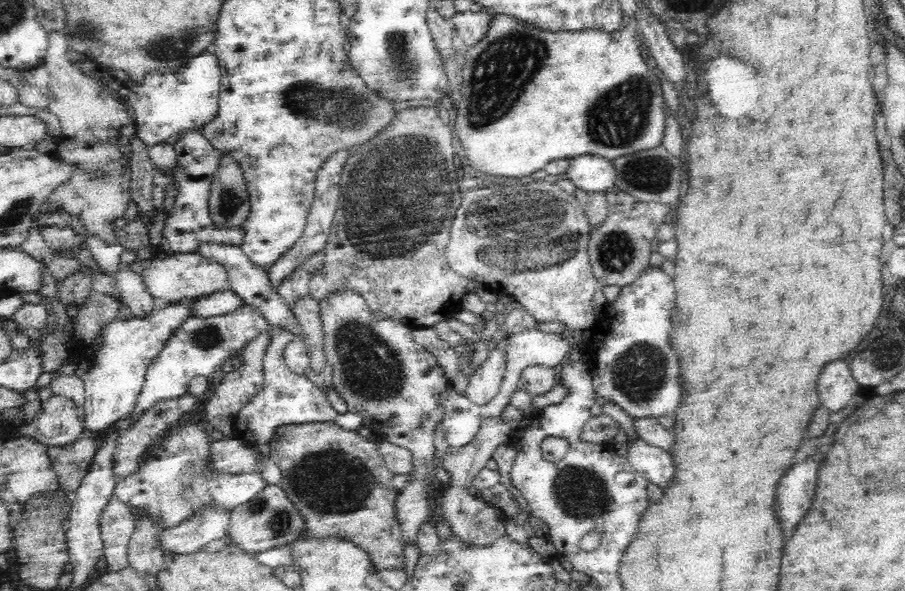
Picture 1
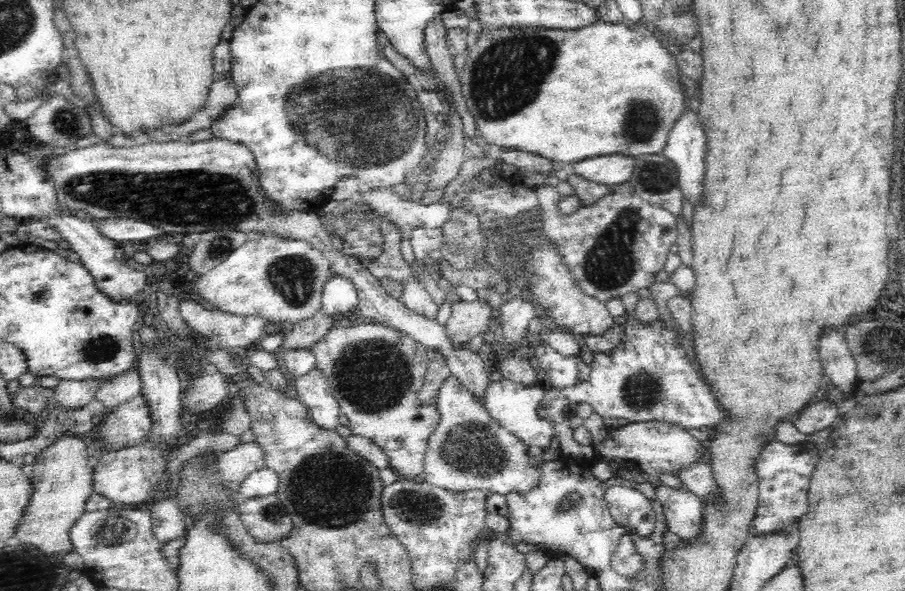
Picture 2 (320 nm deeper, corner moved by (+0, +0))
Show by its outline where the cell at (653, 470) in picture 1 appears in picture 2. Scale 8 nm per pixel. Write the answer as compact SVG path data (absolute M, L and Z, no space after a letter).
M664 483L653 489L665 512L667 528L676 533L679 539L693 539L701 529L701 500L695 492L686 487L672 487Z

